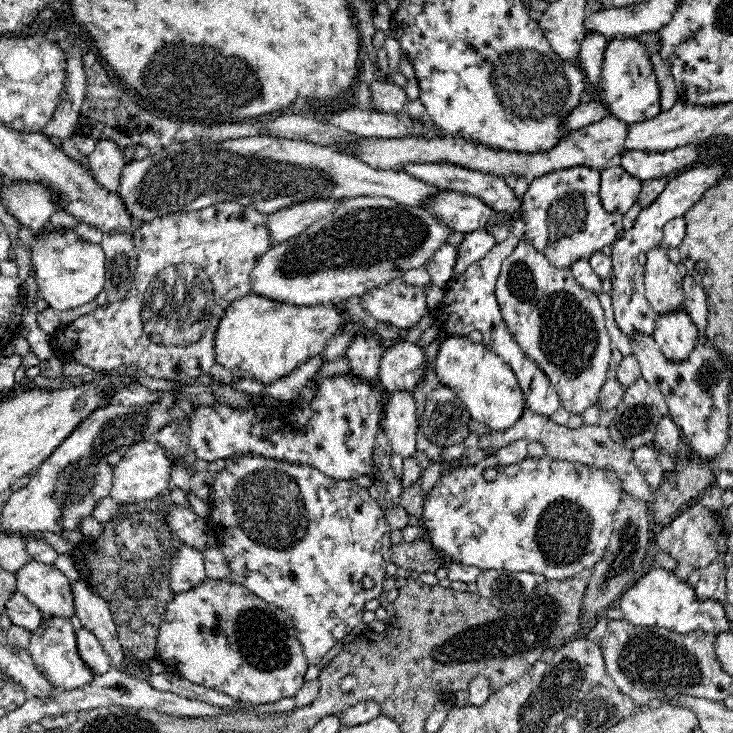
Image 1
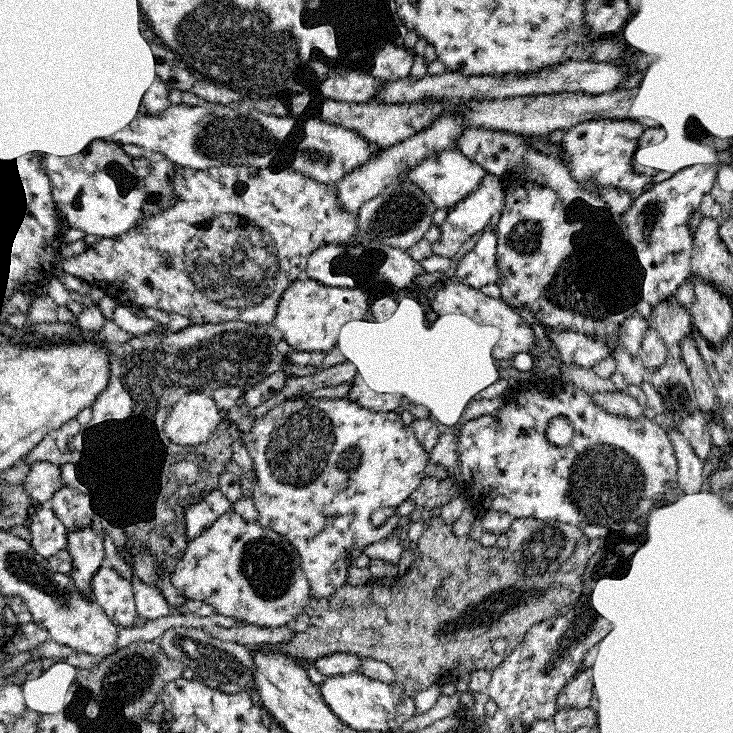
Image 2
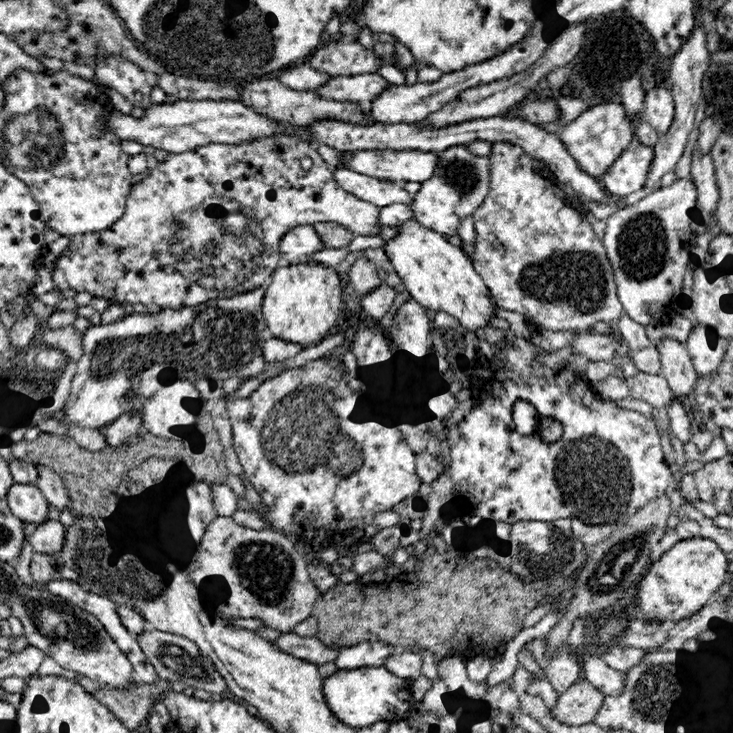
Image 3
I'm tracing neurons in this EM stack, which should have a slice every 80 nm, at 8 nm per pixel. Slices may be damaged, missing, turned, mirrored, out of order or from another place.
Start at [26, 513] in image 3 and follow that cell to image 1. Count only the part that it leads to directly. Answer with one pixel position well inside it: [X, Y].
[47, 588]

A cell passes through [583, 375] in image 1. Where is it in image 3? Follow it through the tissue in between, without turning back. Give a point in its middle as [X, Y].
[537, 258]

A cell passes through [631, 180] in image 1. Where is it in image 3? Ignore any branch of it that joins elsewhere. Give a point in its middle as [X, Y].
[629, 173]

